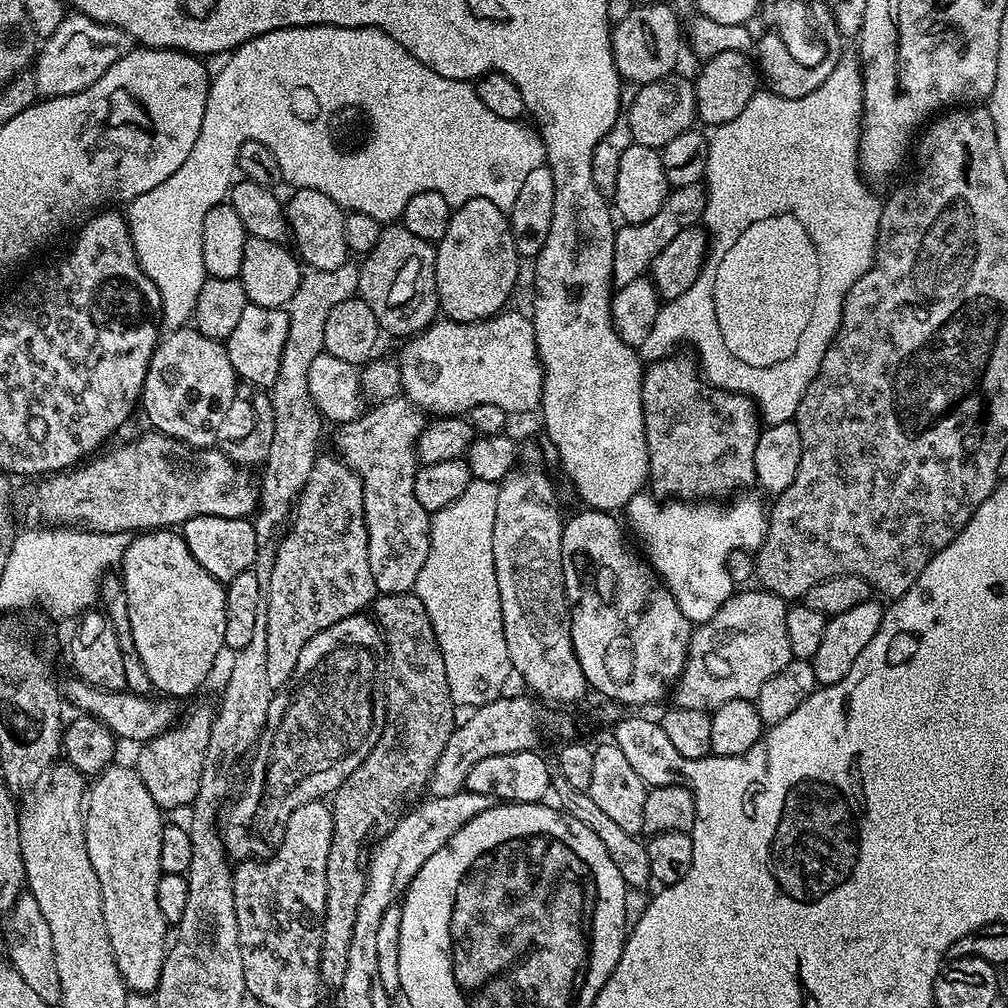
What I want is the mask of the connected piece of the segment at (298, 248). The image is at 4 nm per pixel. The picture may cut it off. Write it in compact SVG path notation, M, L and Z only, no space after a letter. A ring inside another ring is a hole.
M297 188L291 194L293 196L286 200L286 227L297 257L312 270L338 270L338 266L349 263L345 209L313 188Z

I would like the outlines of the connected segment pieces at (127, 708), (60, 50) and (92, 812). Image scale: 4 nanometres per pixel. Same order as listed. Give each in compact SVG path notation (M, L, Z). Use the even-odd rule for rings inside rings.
M72 678L68 685L65 683L62 692L67 703L71 707L72 704L76 707L77 713L98 718L112 731L113 736L121 741L133 740L136 746L143 745L145 742L154 739L155 736L161 736L162 733L173 727L174 721L177 719L176 708L172 705L175 703L171 699L157 698L152 694L139 696L127 690L107 692L101 688L90 686L85 680L79 678Z
M79 14L69 15L62 26L39 45L34 61L35 89L44 98L78 94L98 82L98 78L102 78L102 74L129 50L130 37L122 30Z
M120 763L109 764L87 785L86 854L90 854L90 866L98 874L102 914L114 950L114 962L118 962L124 983L133 993L152 994L160 981L164 954L170 944L170 925L158 907L162 830L166 820L160 817L162 810L150 798L150 790L146 790L140 773L135 767L127 768Z

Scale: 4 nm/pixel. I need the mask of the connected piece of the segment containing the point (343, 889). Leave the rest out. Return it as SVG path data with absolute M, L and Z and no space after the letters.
M415 594L389 596L377 595L374 601L374 619L380 625L386 645L386 684L388 680L388 713L382 716L380 737L374 750L366 754L362 766L342 782L330 796L334 834L330 842L330 854L326 858L326 914L322 928L322 950L320 951L320 978L332 990L339 989L342 978L346 978L346 962L350 955L350 937L354 935L354 922L358 919L358 902L366 890L370 849L396 825L405 811L404 799L416 791L427 789L432 779L432 767L442 758L446 742L458 723L458 706L450 698L450 682L446 682L446 662L442 662L442 650L430 626L430 614Z

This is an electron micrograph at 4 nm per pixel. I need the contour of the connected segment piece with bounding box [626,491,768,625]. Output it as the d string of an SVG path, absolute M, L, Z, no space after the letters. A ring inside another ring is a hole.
M642 491L630 498L626 509L627 527L630 532L632 527L631 535L640 539L647 563L652 565L653 572L670 590L674 602L678 602L678 610L682 610L682 614L686 614L693 625L705 624L707 620L714 618L714 614L718 614L721 606L734 595L734 585L728 573L728 560L732 553L752 554L762 546L768 529L768 512L754 497L748 495L752 494L741 495L731 502L685 502L673 499L665 502Z

